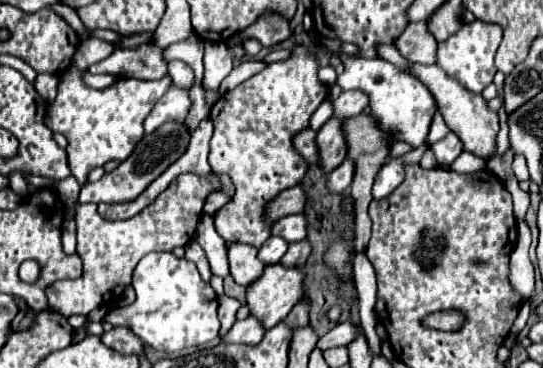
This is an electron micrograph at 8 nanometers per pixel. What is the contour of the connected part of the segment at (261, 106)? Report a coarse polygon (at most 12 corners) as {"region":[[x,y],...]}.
{"region":[[295,48],[213,104],[209,164],[235,196],[225,242],[261,248],[261,206],[301,182],[293,134],[327,98]]}

